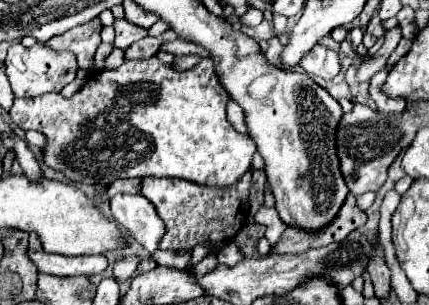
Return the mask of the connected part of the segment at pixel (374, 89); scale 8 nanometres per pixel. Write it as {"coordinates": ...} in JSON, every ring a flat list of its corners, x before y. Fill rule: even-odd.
{"coordinates":[[383,68,372,77,369,87,369,94,375,101,376,107,379,111,397,115,405,109,405,101,400,97,387,97,382,92,382,86,387,78,387,73,387,70]]}

